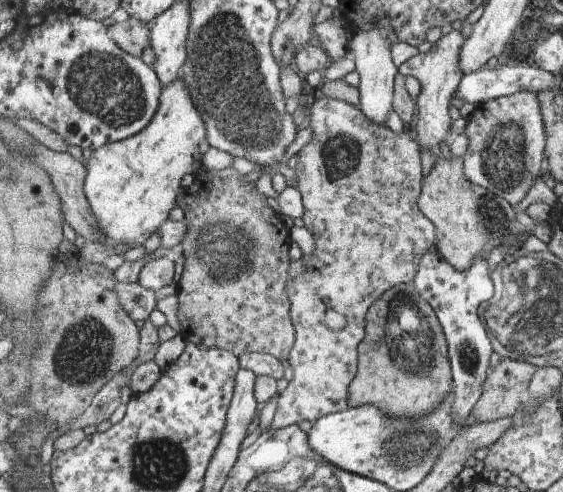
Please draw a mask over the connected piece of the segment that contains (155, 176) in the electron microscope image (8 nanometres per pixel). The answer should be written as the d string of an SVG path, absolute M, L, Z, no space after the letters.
M180 76L172 84L164 86L160 97L159 109L151 123L137 135L127 139L107 144L94 151L86 162L86 196L92 210L98 219L98 230L107 237L106 247L114 247L119 243L126 243L130 247L143 245L155 231L171 217L180 196L181 181L183 177L193 174L195 159L202 160L204 155L212 148L207 141L207 129L203 116L192 98L188 83Z

